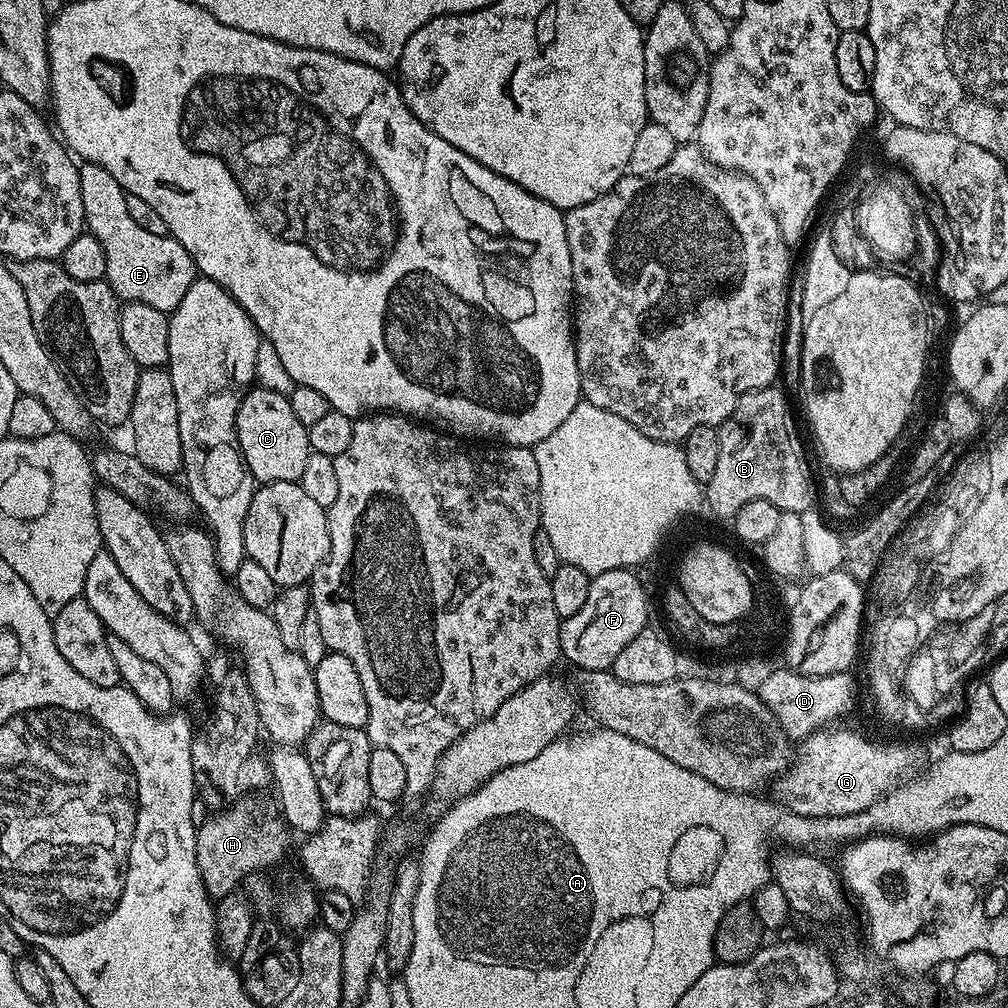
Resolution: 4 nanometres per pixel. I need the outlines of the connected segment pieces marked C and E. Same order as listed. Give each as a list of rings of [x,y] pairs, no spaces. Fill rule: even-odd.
[[[259,386],[249,388],[238,406],[236,437],[253,480],[260,484],[299,481],[310,451],[308,429],[298,422],[286,396]]]
[[[87,162],[79,165],[80,185],[82,186],[82,210],[87,231],[98,242],[102,242],[102,250],[106,250],[106,274],[104,279],[114,290],[114,294],[124,302],[146,302],[146,306],[154,306],[154,310],[162,310],[171,314],[182,302],[186,290],[198,279],[196,264],[192,255],[179,244],[173,236],[159,236],[142,230],[138,223],[130,216],[129,207],[126,206],[128,193],[114,178],[114,174],[107,172],[102,166]]]

